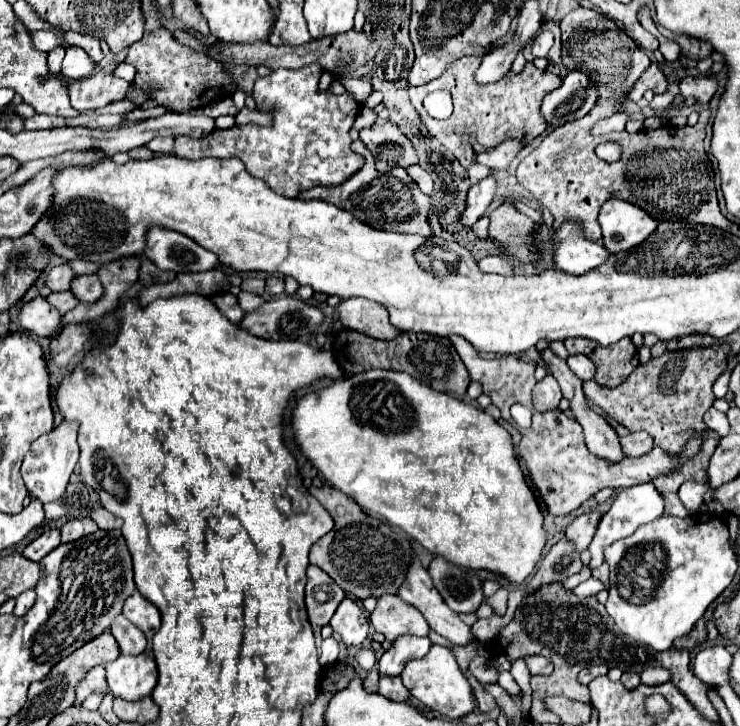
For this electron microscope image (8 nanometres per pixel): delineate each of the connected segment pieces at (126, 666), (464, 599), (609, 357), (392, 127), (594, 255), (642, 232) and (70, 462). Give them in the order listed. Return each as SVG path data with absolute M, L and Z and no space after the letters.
M120 655L116 661L106 663L104 669L110 693L126 701L138 701L148 697L158 681L156 663L148 655Z
M434 557L428 567L428 573L434 581L434 587L452 611L474 613L480 607L484 593L478 571L458 567L442 557Z
M624 337L608 347L592 343L590 339L566 339L564 345L568 353L590 357L598 369L594 379L606 387L620 385L638 367L638 349L630 337Z
M384 121L382 125L376 123L362 129L360 141L372 151L376 167L380 171L386 171L388 167L410 167L418 163L412 141L392 121Z
M574 219L552 229L552 253L554 267L566 273L586 273L610 255L600 243L584 239L584 229Z
M608 199L598 219L602 225L602 243L610 253L640 245L658 227L658 219L622 199Z
M62 421L56 429L50 431L50 435L42 435L30 445L30 451L26 453L22 461L22 479L26 483L28 493L38 499L40 503L52 503L58 501L68 485L68 479L76 467L78 461L78 443L76 443L76 423Z

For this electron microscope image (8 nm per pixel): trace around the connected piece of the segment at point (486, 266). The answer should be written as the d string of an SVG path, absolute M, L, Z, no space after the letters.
M484 257L478 261L480 269L486 273L500 273L500 275L514 275L514 267L504 257Z

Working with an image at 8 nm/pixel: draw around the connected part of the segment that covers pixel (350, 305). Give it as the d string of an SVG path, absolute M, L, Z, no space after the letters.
M350 297L350 299L342 299L336 309L340 323L346 329L360 331L374 339L392 339L400 335L400 331L396 331L396 327L390 325L388 311L380 307L380 303L362 297Z

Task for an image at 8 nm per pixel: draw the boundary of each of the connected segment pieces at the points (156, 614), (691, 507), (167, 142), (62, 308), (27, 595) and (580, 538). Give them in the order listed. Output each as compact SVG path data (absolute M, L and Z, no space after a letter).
M136 591L132 597L126 599L122 615L124 615L130 623L134 623L134 625L146 635L148 641L150 641L150 639L156 635L156 631L160 629L160 611L158 611L150 601L146 601L138 591Z
M708 477L704 481L686 481L680 487L678 495L680 495L680 501L686 505L686 509L694 513L702 505L706 491L708 491Z
M154 137L148 143L152 153L172 153L172 139L170 137Z
M60 291L60 293L50 293L48 297L46 297L46 301L56 309L56 311L60 311L62 315L66 313L66 311L70 311L70 309L74 309L76 307L76 303L78 303L78 299L70 293L70 291Z
M28 589L28 591L20 593L20 595L16 597L14 613L16 613L18 617L20 617L20 615L24 615L24 613L34 605L34 599L36 599L36 591L34 591L34 589Z
M592 511L592 513L584 513L580 517L576 517L568 529L566 529L566 539L576 547L578 553L582 553L588 543L592 541L592 535L596 531L596 523L600 521L600 513Z

